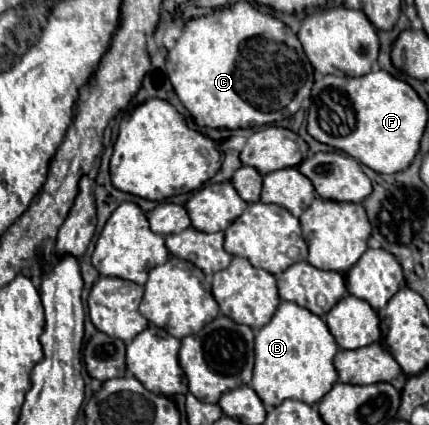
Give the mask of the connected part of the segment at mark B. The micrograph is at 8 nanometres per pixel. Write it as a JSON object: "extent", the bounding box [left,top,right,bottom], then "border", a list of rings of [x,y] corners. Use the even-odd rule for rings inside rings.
{"extent":[251,302,339,406],"border":[[[281,302],[273,320],[257,330],[251,388],[265,406],[279,406],[287,398],[317,404],[337,382],[337,368],[333,366],[337,350],[339,346],[321,316],[295,302]]]}

